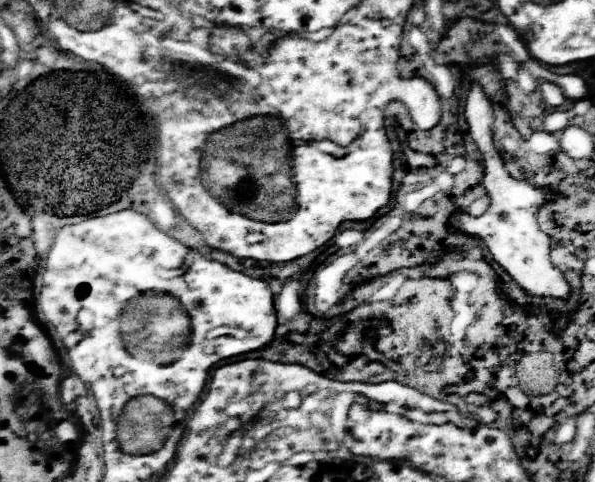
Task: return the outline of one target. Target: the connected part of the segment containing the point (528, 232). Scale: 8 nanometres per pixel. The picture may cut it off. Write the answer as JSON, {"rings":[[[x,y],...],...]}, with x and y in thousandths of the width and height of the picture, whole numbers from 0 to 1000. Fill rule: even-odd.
{"rings":[[[802,174],[792,178],[792,191],[785,199],[782,241],[788,253],[788,278],[812,320],[812,340],[815,340],[812,386],[822,402],[825,427],[812,448],[792,448],[792,444],[765,440],[755,461],[761,461],[761,469],[768,477],[805,490],[818,506],[832,544],[839,544],[839,552],[845,552],[859,568],[859,577],[869,581],[869,589],[879,602],[886,602],[899,614],[956,618],[956,589],[950,585],[946,568],[926,548],[919,485],[909,481],[906,465],[903,465],[906,427],[916,415],[926,415],[929,402],[919,394],[909,394],[909,390],[896,390],[889,378],[872,378],[849,353],[849,340],[829,303],[829,270],[825,270],[829,224]]]}

